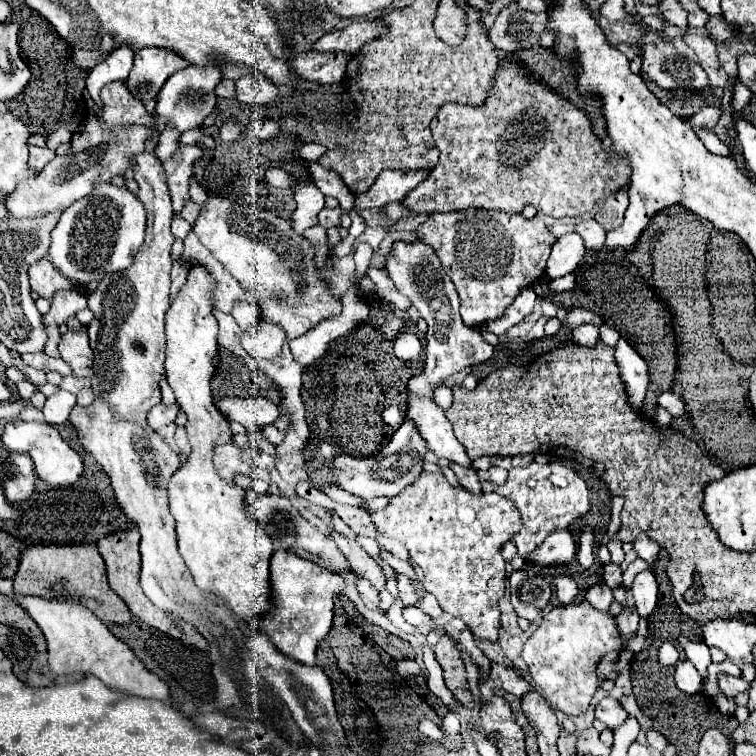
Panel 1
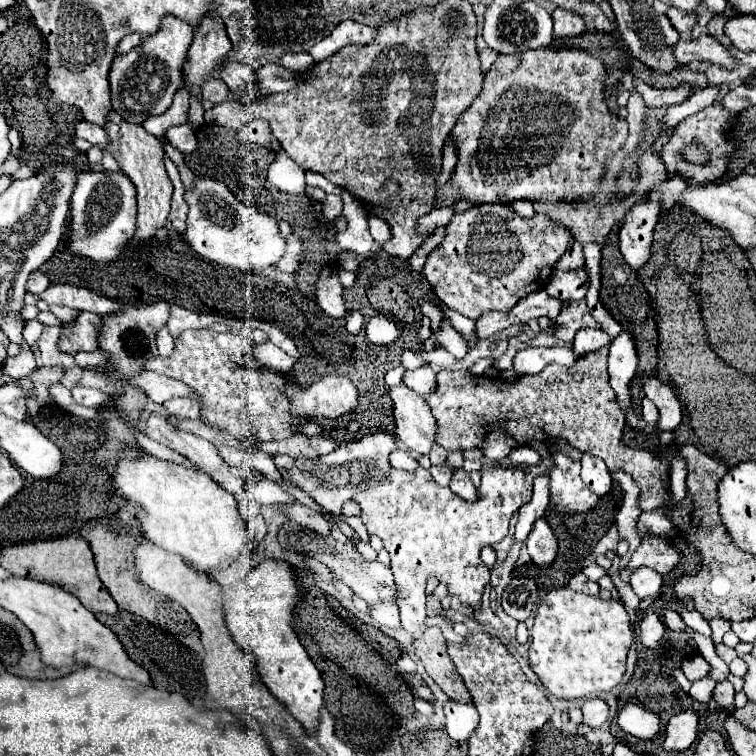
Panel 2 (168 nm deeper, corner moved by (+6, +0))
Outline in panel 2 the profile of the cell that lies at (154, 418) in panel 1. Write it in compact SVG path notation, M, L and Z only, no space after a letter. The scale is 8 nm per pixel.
M173 398L167 404L163 404L169 414L185 416L191 420L199 420L199 404L193 398Z

